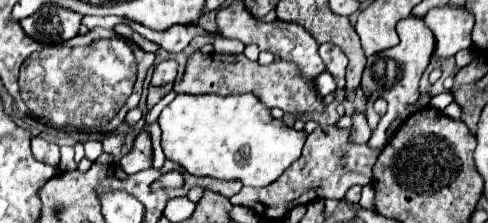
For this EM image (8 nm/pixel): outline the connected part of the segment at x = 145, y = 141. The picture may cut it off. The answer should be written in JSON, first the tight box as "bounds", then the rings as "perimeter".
{"bounds":[118,130,152,175],"perimeter":[[[143,130],[135,139],[133,152],[129,152],[125,158],[122,158],[118,166],[121,166],[127,175],[133,175],[152,167],[152,154],[151,138],[149,134]]]}

